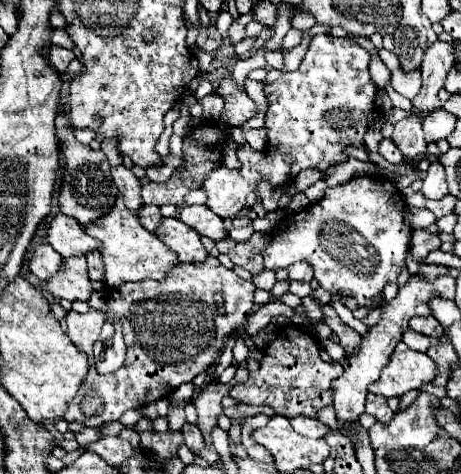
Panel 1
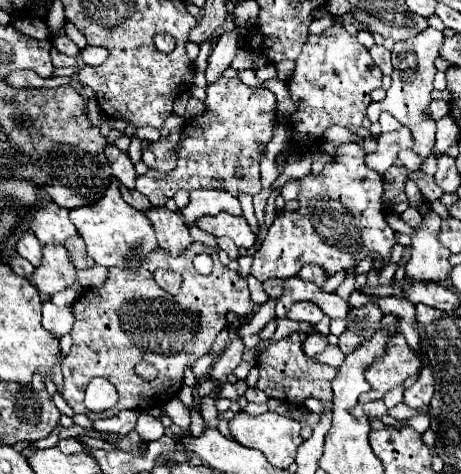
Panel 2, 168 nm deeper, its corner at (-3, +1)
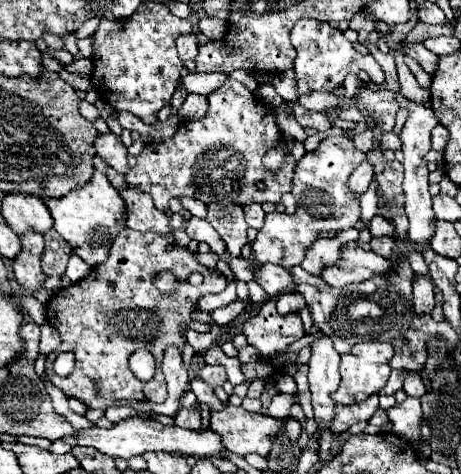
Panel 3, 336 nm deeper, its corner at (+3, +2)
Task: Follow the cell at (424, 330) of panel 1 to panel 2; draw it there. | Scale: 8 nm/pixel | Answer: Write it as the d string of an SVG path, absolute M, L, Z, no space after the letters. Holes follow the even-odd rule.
M416 304L416 320L418 320L420 324L428 326L428 324L432 324L434 320L438 320L440 316L442 316L440 310L430 308L430 306L424 306L424 304Z

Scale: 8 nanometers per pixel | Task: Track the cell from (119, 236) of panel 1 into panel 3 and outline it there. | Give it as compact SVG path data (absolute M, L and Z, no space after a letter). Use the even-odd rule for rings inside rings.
M94 171L94 177L82 189L74 189L74 193L68 193L60 199L44 199L44 203L54 217L54 229L74 247L74 253L82 261L92 267L108 261L108 251L116 231L126 227L126 203L108 183L104 173Z

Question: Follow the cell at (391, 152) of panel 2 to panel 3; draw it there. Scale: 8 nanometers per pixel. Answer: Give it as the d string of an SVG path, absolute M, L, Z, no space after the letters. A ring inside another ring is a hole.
M366 159L366 161L362 161L356 169L354 169L354 173L350 175L350 181L348 181L348 185L350 185L350 189L354 189L354 193L364 193L366 189L368 189L368 185L370 185L370 181L372 181L372 175L374 175L374 165Z

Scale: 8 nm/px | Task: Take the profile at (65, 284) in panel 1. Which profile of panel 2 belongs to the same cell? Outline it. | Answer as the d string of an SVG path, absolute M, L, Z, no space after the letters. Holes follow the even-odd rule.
M46 244L42 250L42 264L30 276L32 286L44 294L56 294L70 288L76 282L76 268L70 262L68 250L64 246Z

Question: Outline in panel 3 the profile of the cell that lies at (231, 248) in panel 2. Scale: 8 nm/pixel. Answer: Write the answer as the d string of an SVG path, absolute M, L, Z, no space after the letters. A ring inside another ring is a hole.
M192 217L192 219L186 223L186 233L190 235L190 239L208 243L210 249L212 249L212 253L216 253L216 255L226 253L226 243L224 243L222 237L214 231L214 227L210 227L210 223L206 223L206 219Z

